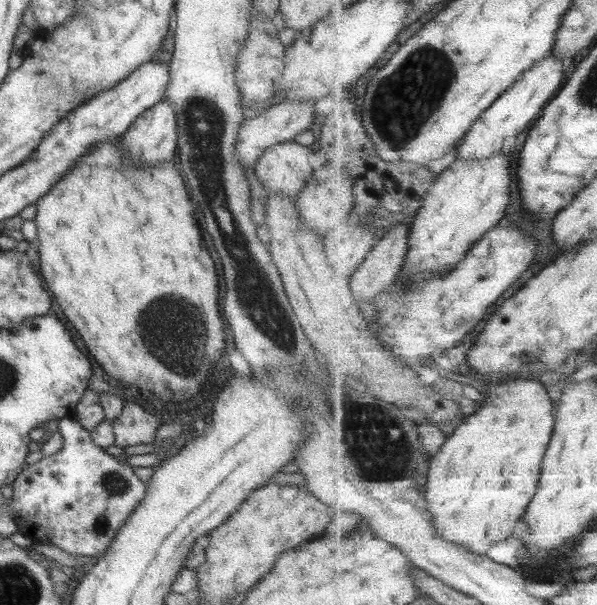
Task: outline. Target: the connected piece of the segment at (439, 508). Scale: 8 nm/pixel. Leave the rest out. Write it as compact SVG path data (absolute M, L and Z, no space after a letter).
M538 377L506 380L506 384L498 382L498 386L492 386L492 388L494 388L490 392L492 398L486 403L479 403L480 408L466 418L466 421L457 428L457 431L446 439L440 451L433 456L427 478L427 491L425 492L429 511L433 513L433 521L437 525L441 536L444 536L450 542L465 546L469 550L472 550L472 553L476 553L476 555L487 555L491 546L494 546L497 542L506 542L514 536L514 532L516 532L516 528L520 524L520 518L527 514L529 506L540 490L545 458L551 448L555 428L557 427L557 403L550 398L548 390L538 380Z

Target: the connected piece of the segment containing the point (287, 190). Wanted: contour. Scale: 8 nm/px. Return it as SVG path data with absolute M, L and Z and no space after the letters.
M286 141L269 146L254 172L265 190L296 198L315 171L317 160L315 149Z

